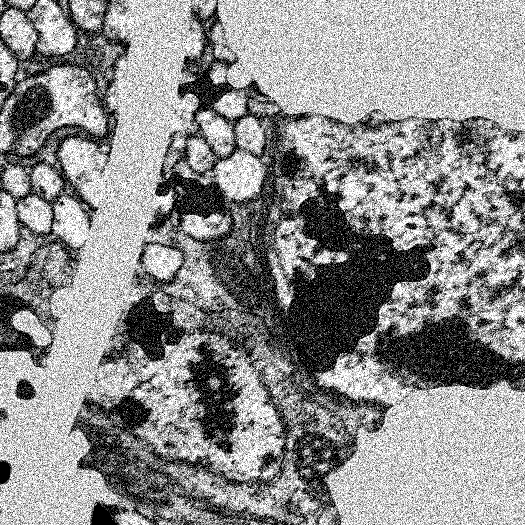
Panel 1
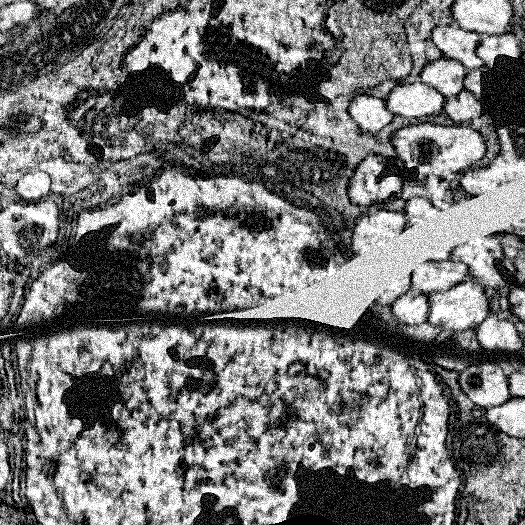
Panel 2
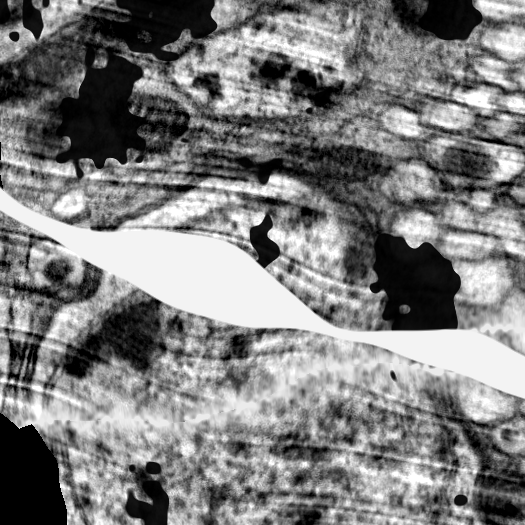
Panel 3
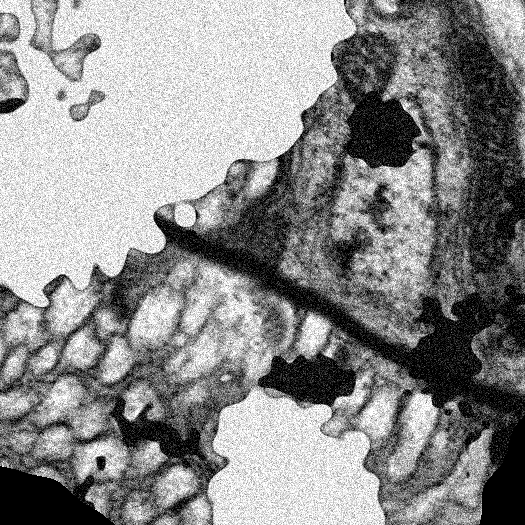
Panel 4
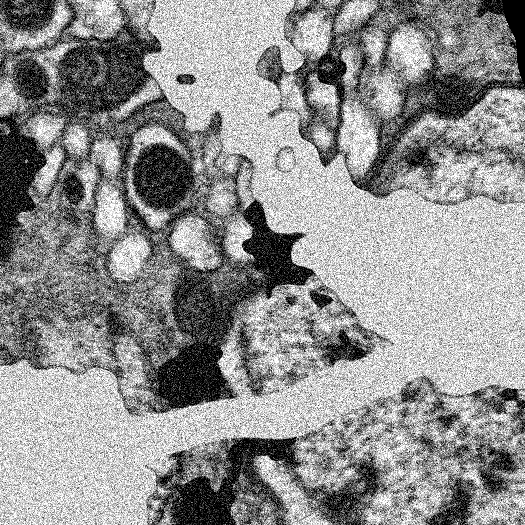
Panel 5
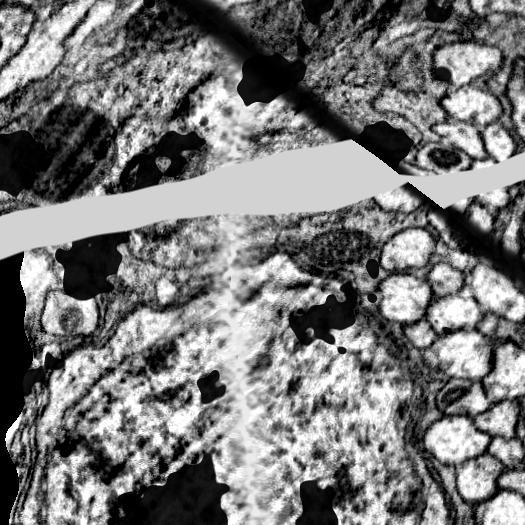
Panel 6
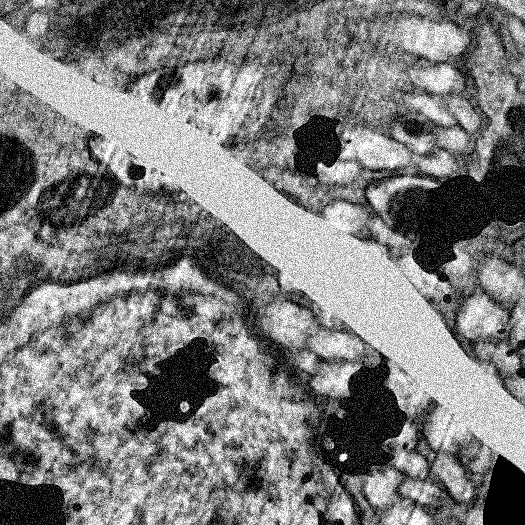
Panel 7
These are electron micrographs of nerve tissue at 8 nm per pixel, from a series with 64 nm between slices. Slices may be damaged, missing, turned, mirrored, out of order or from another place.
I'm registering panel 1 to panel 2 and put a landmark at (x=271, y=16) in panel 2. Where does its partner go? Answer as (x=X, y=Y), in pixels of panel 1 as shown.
(x=161, y=396)

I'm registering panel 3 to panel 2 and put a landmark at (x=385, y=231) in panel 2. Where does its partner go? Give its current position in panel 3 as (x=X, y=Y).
(x=429, y=233)

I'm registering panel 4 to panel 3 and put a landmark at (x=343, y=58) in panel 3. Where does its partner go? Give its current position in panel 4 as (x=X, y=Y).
(x=376, y=289)

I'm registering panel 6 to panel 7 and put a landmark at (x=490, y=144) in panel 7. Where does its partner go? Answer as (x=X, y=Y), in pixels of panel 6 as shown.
(x=524, y=193)

